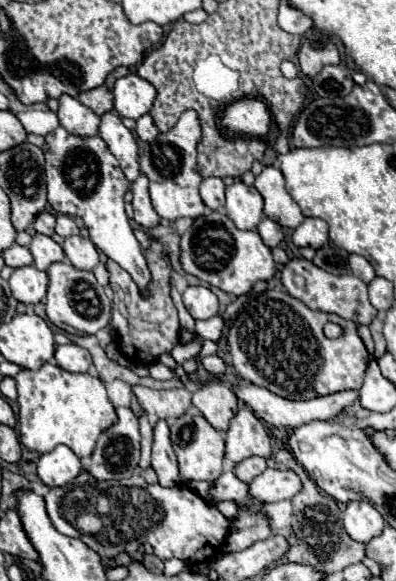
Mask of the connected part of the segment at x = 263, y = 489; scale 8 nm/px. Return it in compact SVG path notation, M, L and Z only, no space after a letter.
M267 468L249 484L249 496L261 504L273 504L295 496L301 490L301 482L291 470Z

